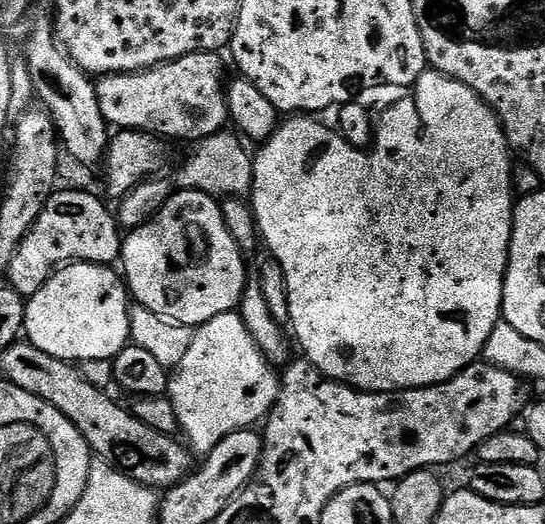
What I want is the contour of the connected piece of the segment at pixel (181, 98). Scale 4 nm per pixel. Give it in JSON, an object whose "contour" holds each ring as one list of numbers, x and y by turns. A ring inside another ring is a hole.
{"contour":[[220,52,192,53,177,61,166,61,153,69,143,69,140,73,111,73,102,76,96,82,99,111,103,111,103,119,111,127,118,130,140,129,142,133,152,133,158,139,174,137,177,141,196,143,204,137,220,133,229,121,229,104,225,98,227,76,221,56]]}

